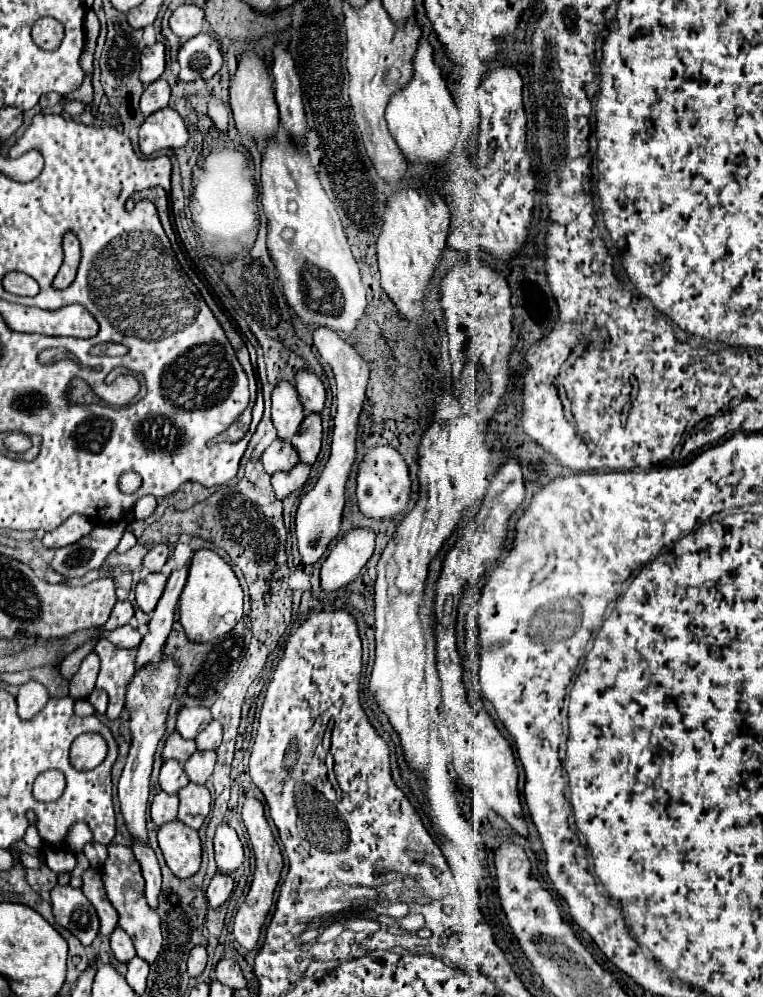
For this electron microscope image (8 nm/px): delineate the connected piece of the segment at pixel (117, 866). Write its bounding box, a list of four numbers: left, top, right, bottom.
[100,844,162,964]

